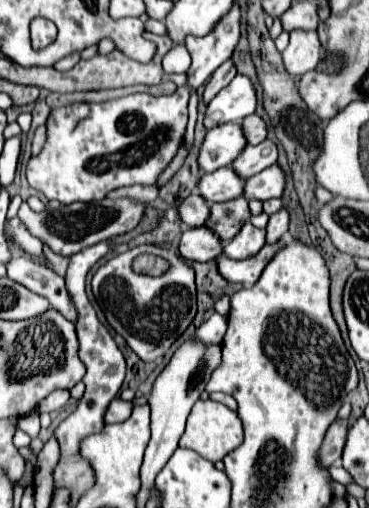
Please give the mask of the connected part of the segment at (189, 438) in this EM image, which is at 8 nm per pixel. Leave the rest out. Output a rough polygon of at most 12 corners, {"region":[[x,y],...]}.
{"region":[[199,400],[179,446],[219,462],[241,444],[237,412]]}

